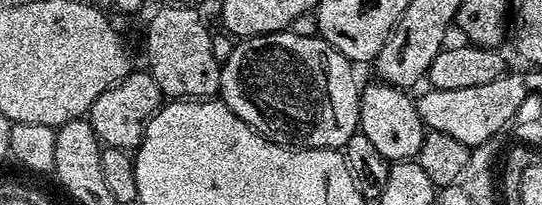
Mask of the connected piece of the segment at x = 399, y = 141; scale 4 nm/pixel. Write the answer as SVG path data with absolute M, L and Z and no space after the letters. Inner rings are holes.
M375 83L361 90L358 99L358 123L360 131L384 155L388 162L412 161L417 158L420 147L428 132L422 124L418 107L413 96L405 88L385 83Z

